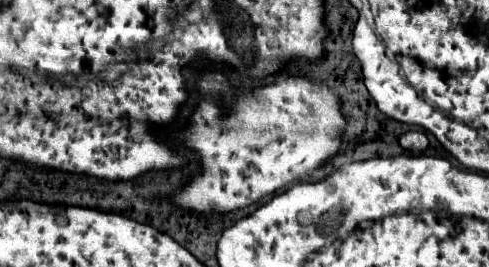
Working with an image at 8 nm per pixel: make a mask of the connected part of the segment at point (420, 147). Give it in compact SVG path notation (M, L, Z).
M411 130L411 132L401 134L399 144L401 144L403 150L407 150L407 152L411 152L411 154L421 154L421 152L425 152L425 148L429 146L429 138L425 136L425 132Z

